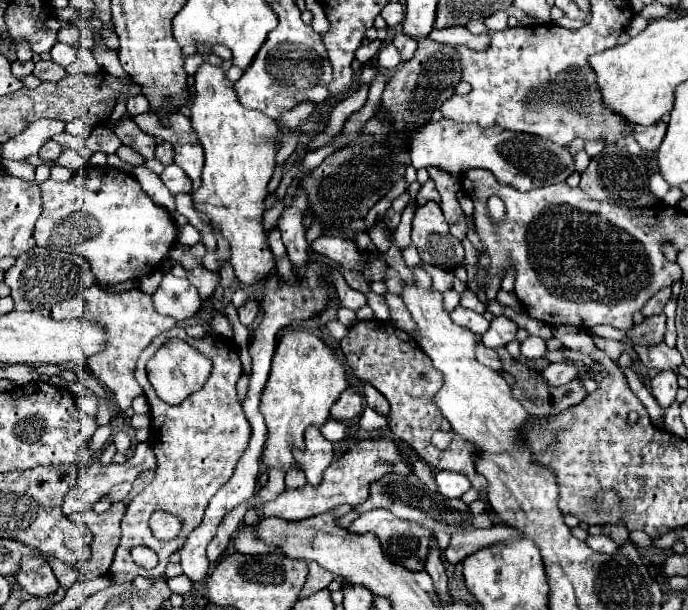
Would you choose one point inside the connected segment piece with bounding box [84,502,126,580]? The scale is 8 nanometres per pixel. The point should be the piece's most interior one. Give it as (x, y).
(106, 527)

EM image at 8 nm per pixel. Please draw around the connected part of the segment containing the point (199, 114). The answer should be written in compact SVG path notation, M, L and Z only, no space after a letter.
M202 62L194 74L190 122L206 154L202 188L194 196L198 202L196 208L210 214L212 224L216 224L230 242L230 262L236 278L244 284L252 284L274 268L274 256L262 228L262 212L264 198L268 196L266 186L276 168L276 122L264 112L242 106L224 68L210 66L210 62Z

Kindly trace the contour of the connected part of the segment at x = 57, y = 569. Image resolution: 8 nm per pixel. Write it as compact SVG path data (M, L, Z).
M40 554L40 556L42 556L42 558L48 558L48 564L52 566L52 570L54 570L54 574L56 574L60 586L70 588L70 586L78 580L78 574L76 574L70 566L66 566L64 562L60 562L60 560L56 560L56 558L48 556L48 554Z

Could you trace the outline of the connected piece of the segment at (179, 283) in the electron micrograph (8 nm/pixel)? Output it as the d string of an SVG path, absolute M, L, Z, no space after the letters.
M164 274L162 284L152 294L152 300L160 314L176 320L192 318L202 304L198 290L186 278L176 278L172 274Z

